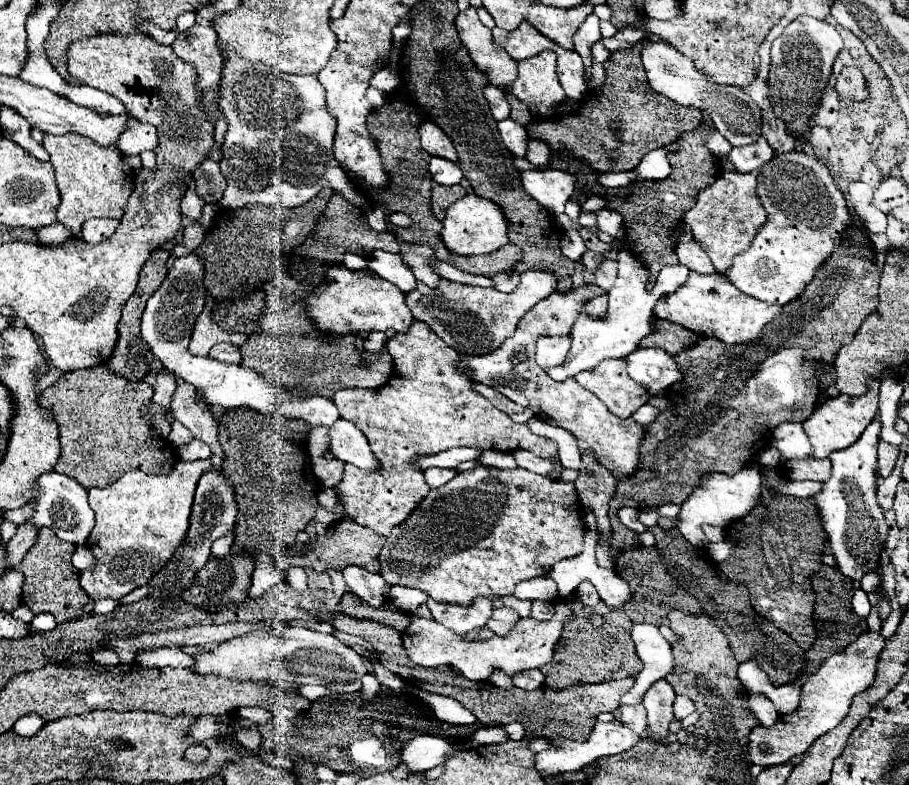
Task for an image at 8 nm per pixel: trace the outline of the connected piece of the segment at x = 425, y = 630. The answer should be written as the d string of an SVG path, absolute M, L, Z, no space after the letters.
M566 603L554 605L556 613L550 621L536 621L532 617L520 619L510 635L498 637L494 635L488 641L466 641L464 637L452 633L450 629L438 625L434 619L414 619L410 627L402 633L402 645L410 657L410 661L418 667L440 667L440 665L454 665L466 679L472 681L488 681L494 669L502 669L508 677L522 673L526 669L538 669L552 661L554 643L562 635L564 623L572 617L572 609Z

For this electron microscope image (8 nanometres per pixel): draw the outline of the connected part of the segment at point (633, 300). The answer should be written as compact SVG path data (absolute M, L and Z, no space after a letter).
M622 249L618 263L620 263L618 277L614 281L614 287L608 291L608 297L610 297L608 317L602 320L591 319L583 307L570 331L570 339L572 339L570 351L594 351L594 367L598 365L598 357L600 357L600 361L618 359L618 357L626 357L626 353L634 353L634 349L638 349L640 341L650 333L650 317L652 317L652 309L658 301L656 295L660 293L660 289L647 291L649 271L636 267L636 259L630 255L630 251Z

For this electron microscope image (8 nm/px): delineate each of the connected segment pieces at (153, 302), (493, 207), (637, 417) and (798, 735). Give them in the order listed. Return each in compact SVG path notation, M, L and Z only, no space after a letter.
M184 255L174 259L172 269L168 271L164 283L146 303L146 309L142 313L140 337L148 345L150 353L154 353L154 357L162 363L164 369L168 369L176 377L196 387L196 397L206 409L224 413L226 409L236 409L238 405L242 405L242 407L252 407L253 410L264 415L284 413L290 417L304 419L308 423L308 431L312 431L314 427L330 427L334 421L340 419L338 407L334 405L332 399L308 397L304 401L284 395L282 401L278 403L274 387L264 381L264 377L258 375L254 369L220 363L210 357L192 357L190 351L186 349L186 343L190 343L192 327L196 317L204 309L204 301L206 301L206 291L202 289L200 259L194 255Z
M470 193L458 199L454 205L450 205L450 209L446 211L446 217L442 221L440 239L444 247L454 255L470 257L470 255L494 253L496 249L508 243L508 221L496 203L482 199L478 195L474 197L474 193Z
M644 404L631 417L637 423L640 423L641 425L647 425L656 419L658 413L659 410L657 408L649 404Z
M866 631L852 645L848 645L844 649L844 653L830 655L816 673L806 677L806 681L802 685L802 695L800 695L802 697L800 707L790 715L780 715L774 727L770 727L770 729L756 727L750 733L748 747L750 747L752 763L762 765L762 767L782 765L782 763L790 761L790 757L794 757L794 755L804 755L818 737L822 737L824 733L834 729L846 717L854 695L862 693L864 689L868 689L872 685L872 681L876 677L878 657L884 649L884 641L886 639L882 637L882 633Z

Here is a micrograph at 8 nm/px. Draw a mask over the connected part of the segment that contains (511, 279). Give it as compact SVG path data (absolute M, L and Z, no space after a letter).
M514 271L512 273L494 273L490 279L492 279L494 287L498 291L504 291L504 293L514 291L518 287L518 283L520 283L520 275L514 273Z

